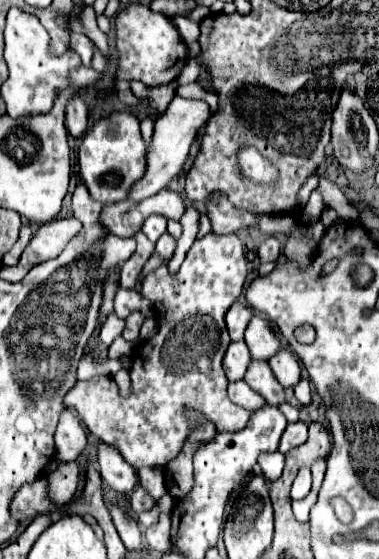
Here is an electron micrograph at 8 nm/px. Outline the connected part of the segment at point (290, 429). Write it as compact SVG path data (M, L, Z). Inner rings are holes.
M298 421L298 423L290 423L282 435L282 441L280 441L280 453L288 453L300 445L304 445L308 439L308 425Z

